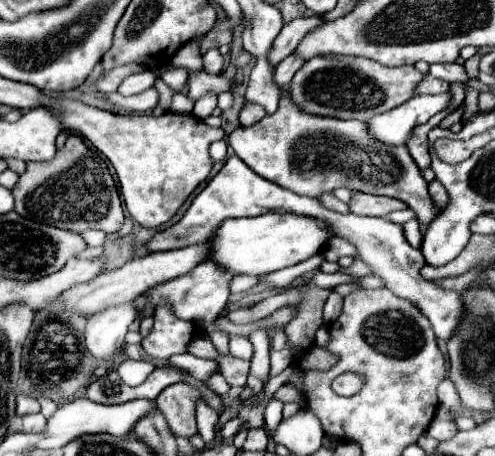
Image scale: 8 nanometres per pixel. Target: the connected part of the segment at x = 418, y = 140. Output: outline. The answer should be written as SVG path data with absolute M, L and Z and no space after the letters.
M440 112L436 114L434 118L430 118L426 124L422 126L416 126L416 130L412 132L410 140L408 140L408 150L410 150L410 156L414 158L414 162L418 164L418 168L426 170L430 168L430 154L428 154L428 132L438 126L438 122L444 119L446 112Z

